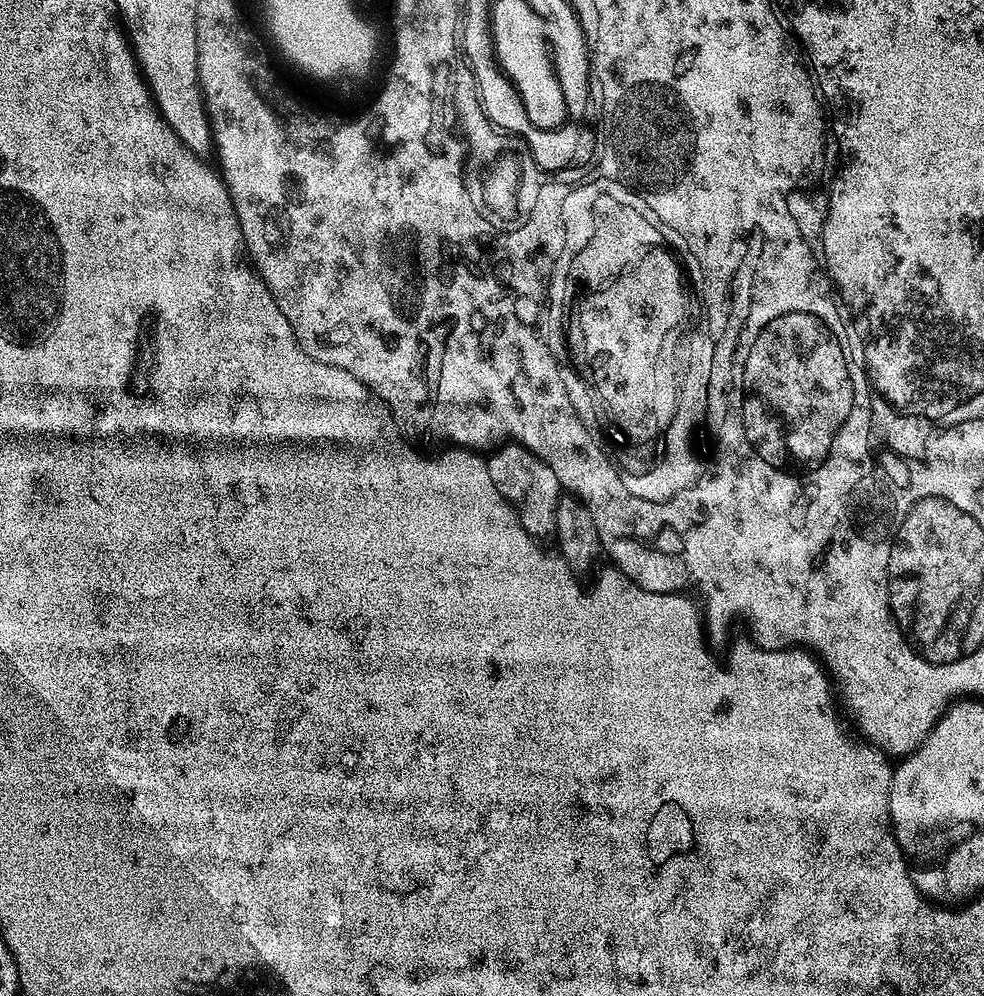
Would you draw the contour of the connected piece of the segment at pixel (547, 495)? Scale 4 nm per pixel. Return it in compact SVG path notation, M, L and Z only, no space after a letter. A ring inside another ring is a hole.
M515 442L501 443L491 455L487 457L490 482L498 486L502 498L506 498L516 511L524 529L537 538L551 537L555 533L555 510L562 495L554 470L550 470L550 466L546 466L546 462L538 458L538 454Z

